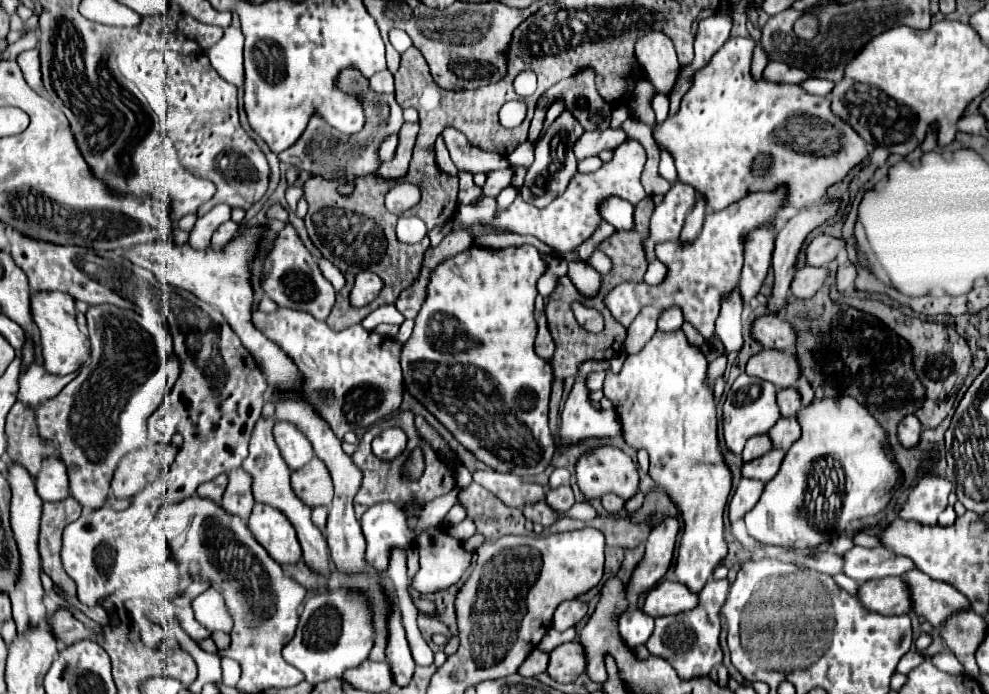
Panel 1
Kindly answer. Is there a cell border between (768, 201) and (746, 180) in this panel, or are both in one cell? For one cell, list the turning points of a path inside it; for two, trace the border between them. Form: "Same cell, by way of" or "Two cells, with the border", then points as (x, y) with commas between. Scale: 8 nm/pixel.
Two cells, with the border (706, 216), (732, 206), (750, 193), (774, 190), (774, 187), (788, 185), (788, 202), (785, 203), (781, 212), (779, 212), (774, 229)

